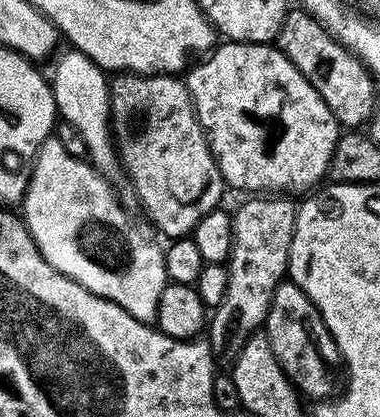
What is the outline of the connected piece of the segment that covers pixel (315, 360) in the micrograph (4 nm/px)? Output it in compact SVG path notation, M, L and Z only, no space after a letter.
M285 280L277 292L273 292L265 333L269 348L273 348L273 356L277 356L277 364L281 364L285 376L300 395L307 397L308 394L314 400L327 400L336 393L335 370L344 369L343 357L321 312L317 312L313 300L309 300L309 296L305 296L295 282Z

